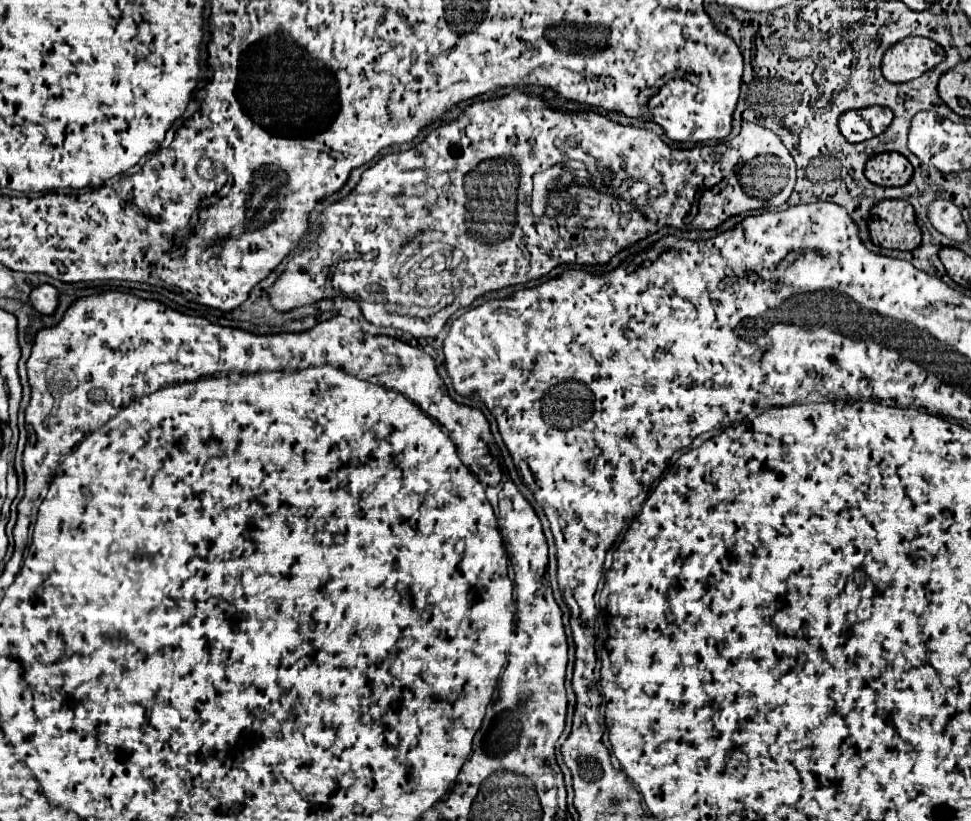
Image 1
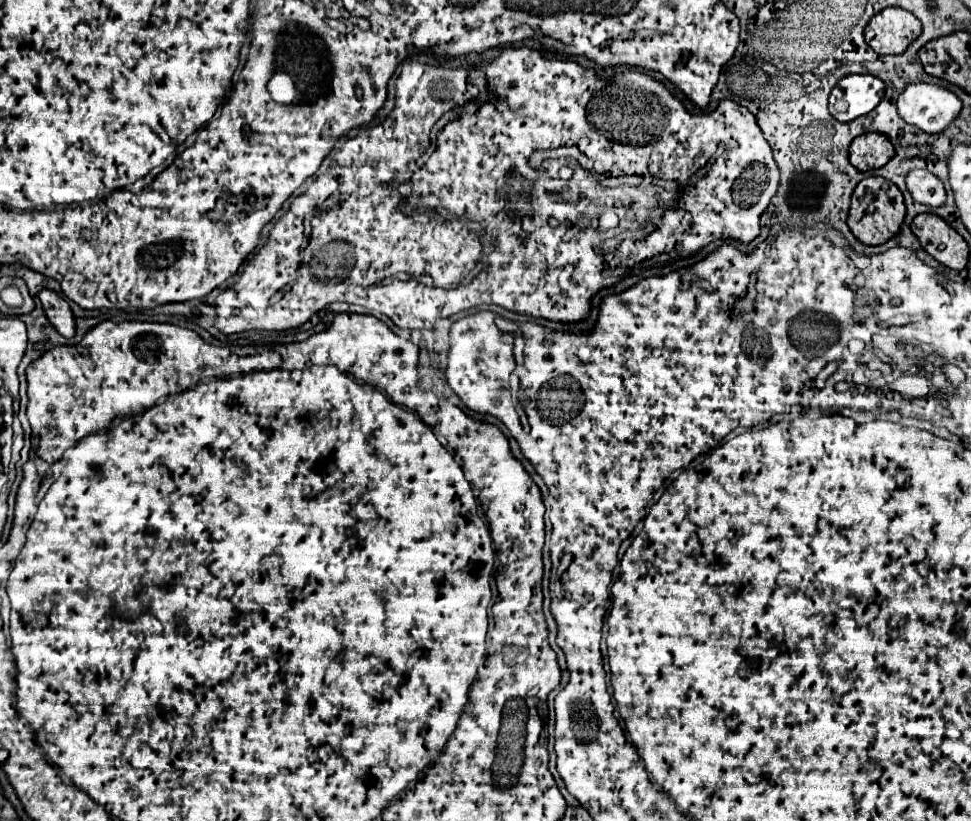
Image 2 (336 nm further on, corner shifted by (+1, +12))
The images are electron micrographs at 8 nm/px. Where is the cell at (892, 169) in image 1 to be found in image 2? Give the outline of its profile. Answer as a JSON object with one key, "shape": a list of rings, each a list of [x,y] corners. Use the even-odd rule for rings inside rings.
{"shape":[[[865,133],[851,143],[849,161],[859,171],[879,169],[889,163],[895,155],[895,149],[887,135],[883,133]]]}

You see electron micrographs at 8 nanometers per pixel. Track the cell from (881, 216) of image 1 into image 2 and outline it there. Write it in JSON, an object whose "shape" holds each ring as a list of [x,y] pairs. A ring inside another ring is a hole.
{"shape":[[[867,177],[863,179],[851,197],[851,211],[849,211],[849,229],[853,231],[853,235],[865,243],[865,245],[881,245],[885,241],[889,241],[891,237],[895,237],[903,225],[905,219],[905,201],[901,191],[897,189],[897,185],[889,183],[883,177]],[[887,183],[889,189],[883,189],[883,185]]]}

